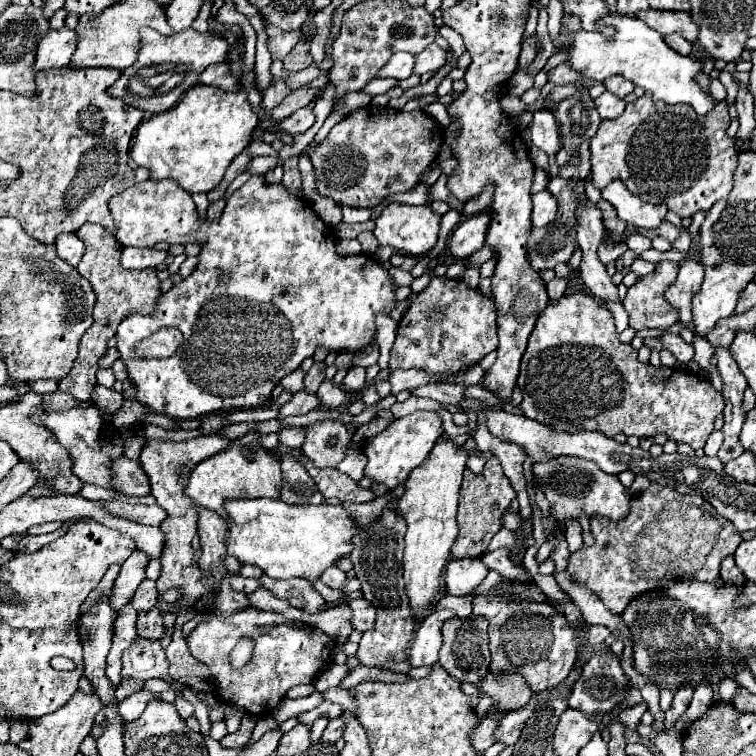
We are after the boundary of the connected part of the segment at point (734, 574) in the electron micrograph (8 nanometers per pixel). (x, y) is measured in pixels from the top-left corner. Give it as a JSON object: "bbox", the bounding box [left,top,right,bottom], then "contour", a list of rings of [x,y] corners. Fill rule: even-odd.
{"bbox":[720,556,746,584],"contour":[[[726,556],[726,560],[722,560],[722,568],[720,568],[720,578],[732,584],[744,584],[746,578],[744,574],[738,570],[738,566],[734,564],[732,556]]]}

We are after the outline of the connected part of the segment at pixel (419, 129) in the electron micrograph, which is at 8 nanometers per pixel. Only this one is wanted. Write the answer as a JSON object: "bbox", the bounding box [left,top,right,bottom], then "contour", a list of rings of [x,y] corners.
{"bbox":[310,104,444,208],"contour":[[[374,104],[354,110],[330,130],[326,140],[320,142],[314,148],[314,152],[310,152],[310,160],[316,174],[316,190],[322,196],[332,198],[338,206],[374,208],[380,202],[384,202],[390,194],[408,192],[416,186],[426,166],[430,166],[432,160],[436,160],[442,146],[442,136],[444,136],[444,128],[422,110],[396,112]]]}

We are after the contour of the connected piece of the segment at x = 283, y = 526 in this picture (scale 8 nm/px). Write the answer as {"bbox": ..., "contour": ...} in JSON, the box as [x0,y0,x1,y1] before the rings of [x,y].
{"bbox":[226,498,358,580],"contour":[[[256,498],[256,500],[226,500],[228,512],[228,556],[238,558],[242,564],[252,564],[264,570],[270,578],[306,578],[316,580],[338,558],[348,556],[352,550],[350,538],[358,532],[346,508],[318,504],[318,506],[292,506],[282,500]]]}

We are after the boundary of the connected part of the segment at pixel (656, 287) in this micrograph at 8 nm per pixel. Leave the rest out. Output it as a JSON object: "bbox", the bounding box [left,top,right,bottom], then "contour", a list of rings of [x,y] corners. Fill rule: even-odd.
{"bbox":[622,262,680,330],"contour":[[[658,262],[652,274],[638,278],[638,282],[628,288],[622,304],[630,316],[630,328],[666,330],[680,320],[678,310],[664,296],[666,288],[676,280],[678,268],[676,262]]]}

